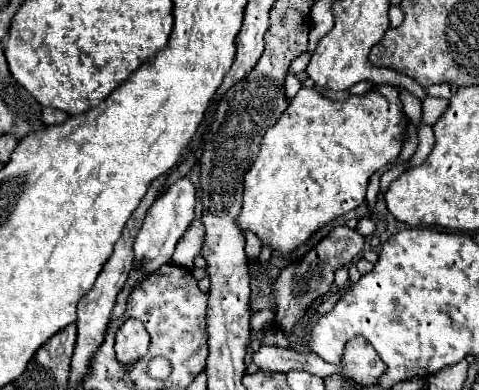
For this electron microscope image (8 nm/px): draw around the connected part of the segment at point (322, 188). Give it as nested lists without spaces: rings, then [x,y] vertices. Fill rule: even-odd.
[[[375,85],[363,95],[351,95],[347,101],[331,101],[315,89],[301,89],[279,117],[277,125],[267,129],[261,141],[259,157],[245,175],[243,207],[237,217],[239,227],[259,235],[263,245],[287,253],[305,243],[319,227],[357,209],[365,201],[369,179],[375,171],[397,161],[403,149],[403,103],[393,85]]]

